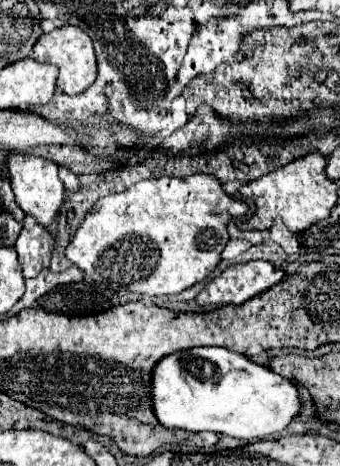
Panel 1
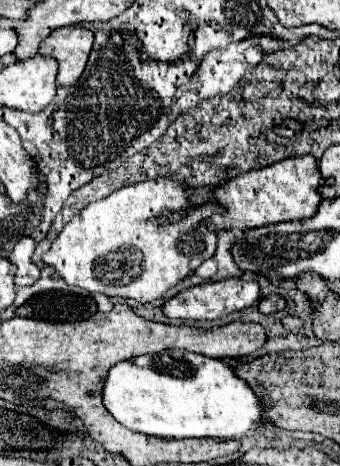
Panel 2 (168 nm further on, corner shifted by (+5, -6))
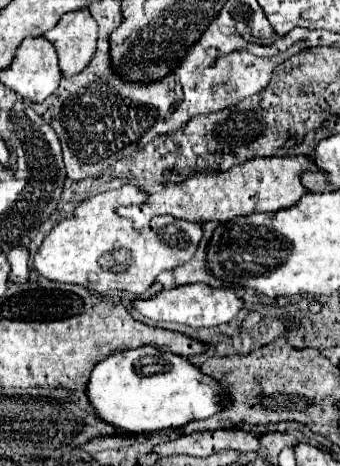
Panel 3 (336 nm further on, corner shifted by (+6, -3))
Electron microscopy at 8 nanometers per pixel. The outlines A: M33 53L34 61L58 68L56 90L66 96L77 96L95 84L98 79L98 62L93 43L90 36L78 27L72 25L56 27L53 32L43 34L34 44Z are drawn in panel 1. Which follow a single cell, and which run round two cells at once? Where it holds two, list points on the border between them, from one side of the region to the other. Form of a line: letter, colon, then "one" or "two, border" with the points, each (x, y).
A: one

